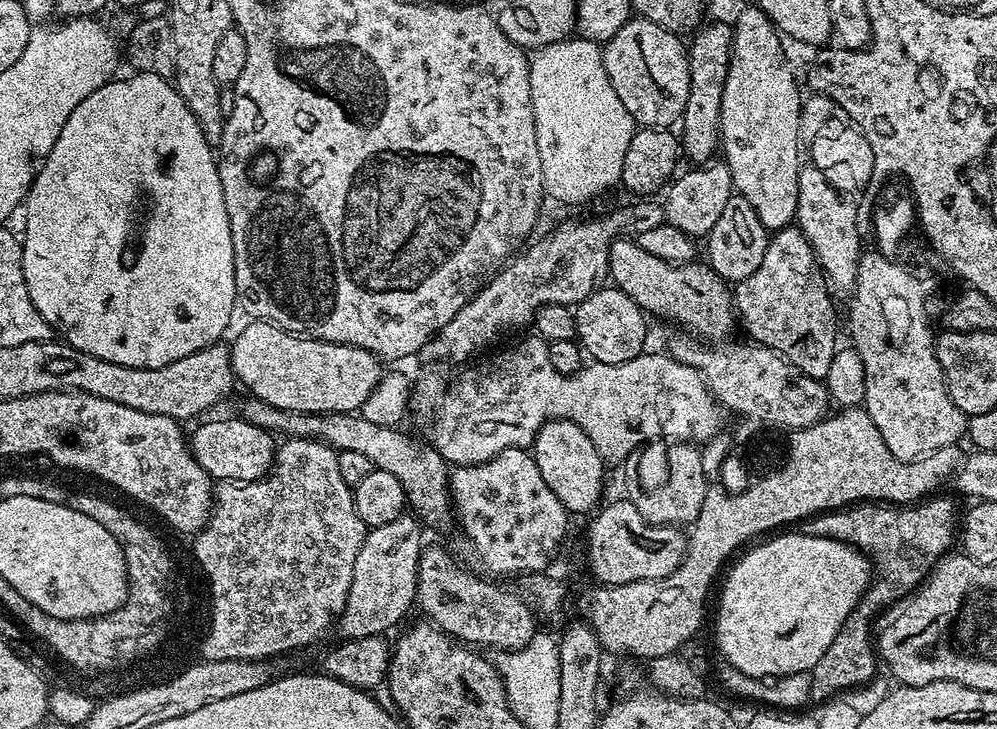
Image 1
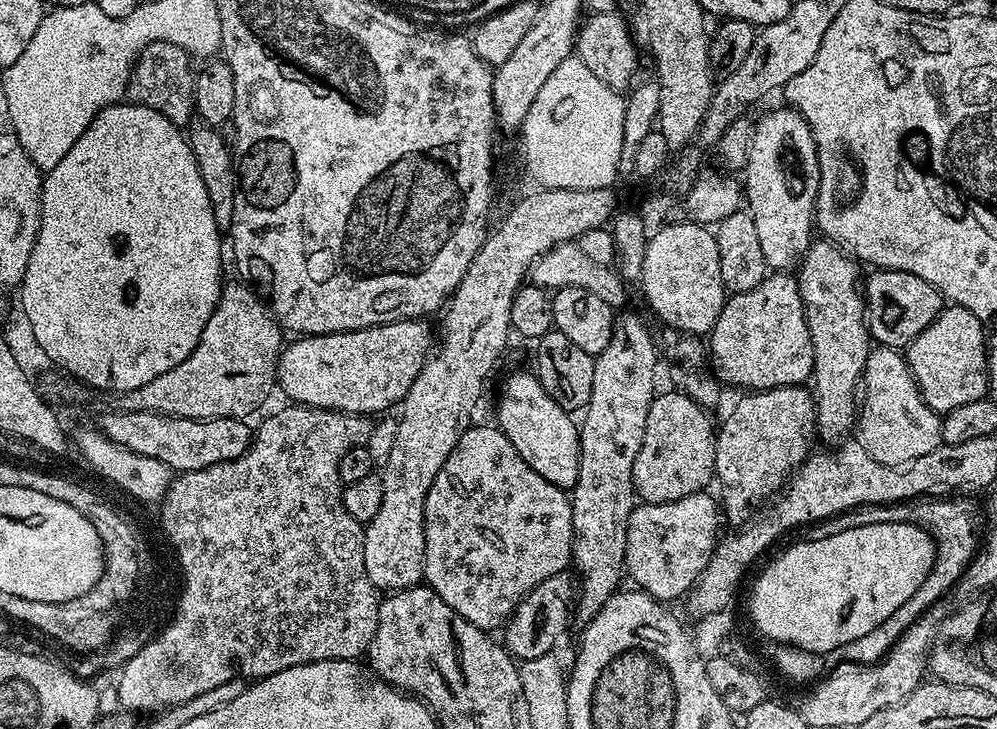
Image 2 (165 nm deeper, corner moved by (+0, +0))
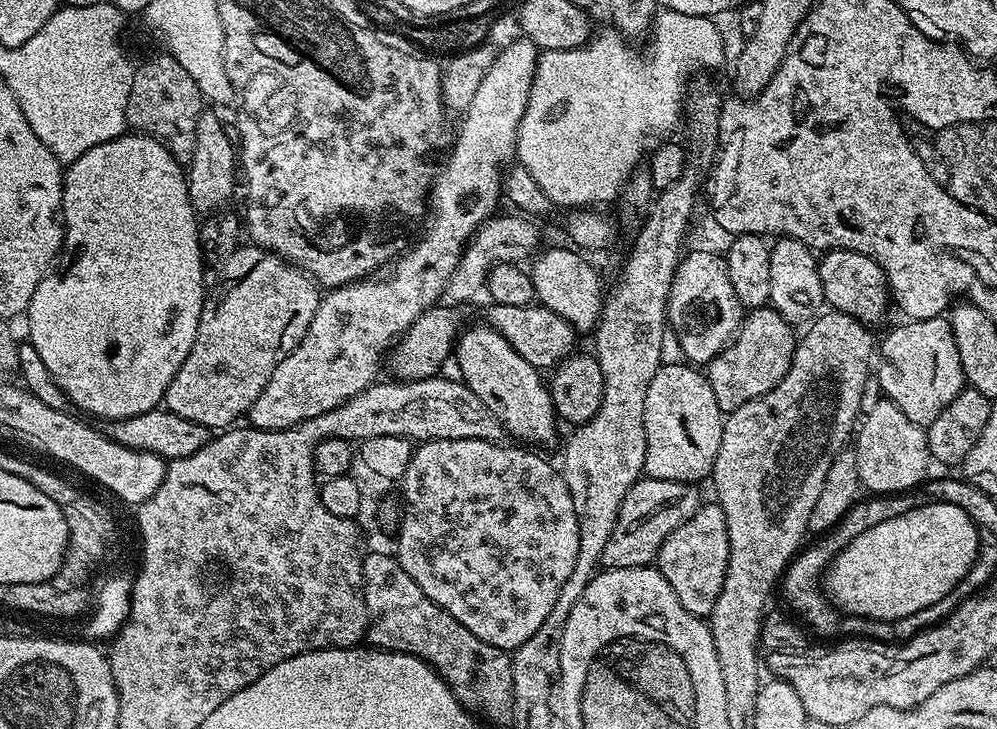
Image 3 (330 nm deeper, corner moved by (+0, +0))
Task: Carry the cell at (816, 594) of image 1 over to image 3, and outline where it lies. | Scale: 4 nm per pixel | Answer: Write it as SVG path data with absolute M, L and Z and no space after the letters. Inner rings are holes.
M938 500L925 503L917 503L916 507L906 510L906 514L878 522L878 526L870 526L870 530L862 530L862 534L851 537L833 558L822 577L822 588L841 613L864 616L868 620L906 618L934 606L934 602L942 602L942 598L950 596L964 581L980 554L981 529L960 506Z

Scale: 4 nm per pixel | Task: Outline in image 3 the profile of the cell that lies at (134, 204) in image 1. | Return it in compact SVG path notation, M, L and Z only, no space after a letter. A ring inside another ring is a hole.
M143 134L119 136L110 142L94 146L94 150L86 150L82 158L67 165L60 211L64 230L62 256L68 261L65 262L61 272L53 270L42 278L42 282L38 282L38 290L34 290L34 298L30 298L30 306L26 313L27 343L32 344L34 350L38 350L38 355L51 374L52 381L60 387L73 405L77 404L81 408L79 409L81 413L89 412L89 414L84 413L89 417L97 416L100 422L125 420L134 418L138 414L146 414L152 408L161 407L174 374L178 374L182 362L186 362L186 354L190 354L190 346L194 346L194 334L198 334L198 322L206 299L206 284L204 288L206 265L204 257L200 255L200 224L198 213L190 202L185 169L180 161L173 158L170 150L166 150L166 146L159 144L152 136Z

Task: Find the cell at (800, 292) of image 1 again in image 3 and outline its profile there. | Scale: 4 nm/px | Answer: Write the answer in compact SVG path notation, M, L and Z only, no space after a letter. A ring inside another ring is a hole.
M771 306L753 308L741 319L732 343L706 365L710 390L714 390L721 412L733 412L738 406L774 390L774 386L786 378L798 339L797 333L792 332L795 332L793 325L788 324L786 318L782 318L782 314L775 312Z

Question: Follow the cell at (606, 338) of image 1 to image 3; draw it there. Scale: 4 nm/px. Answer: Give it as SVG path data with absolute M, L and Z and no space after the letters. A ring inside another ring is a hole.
M571 247L546 248L531 261L533 264L532 268L530 267L530 275L534 282L536 300L546 310L554 310L554 314L558 314L558 318L575 328L577 333L591 333L600 321L606 295L606 288L600 285L600 276L596 273L595 266L587 260L587 255Z

